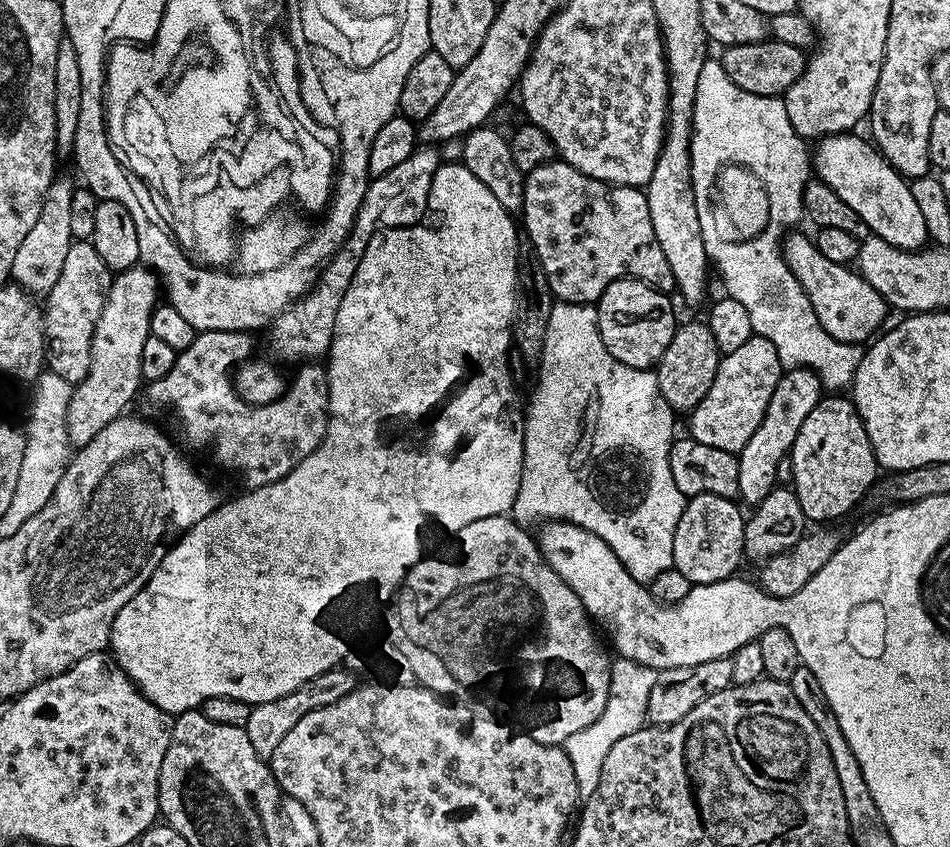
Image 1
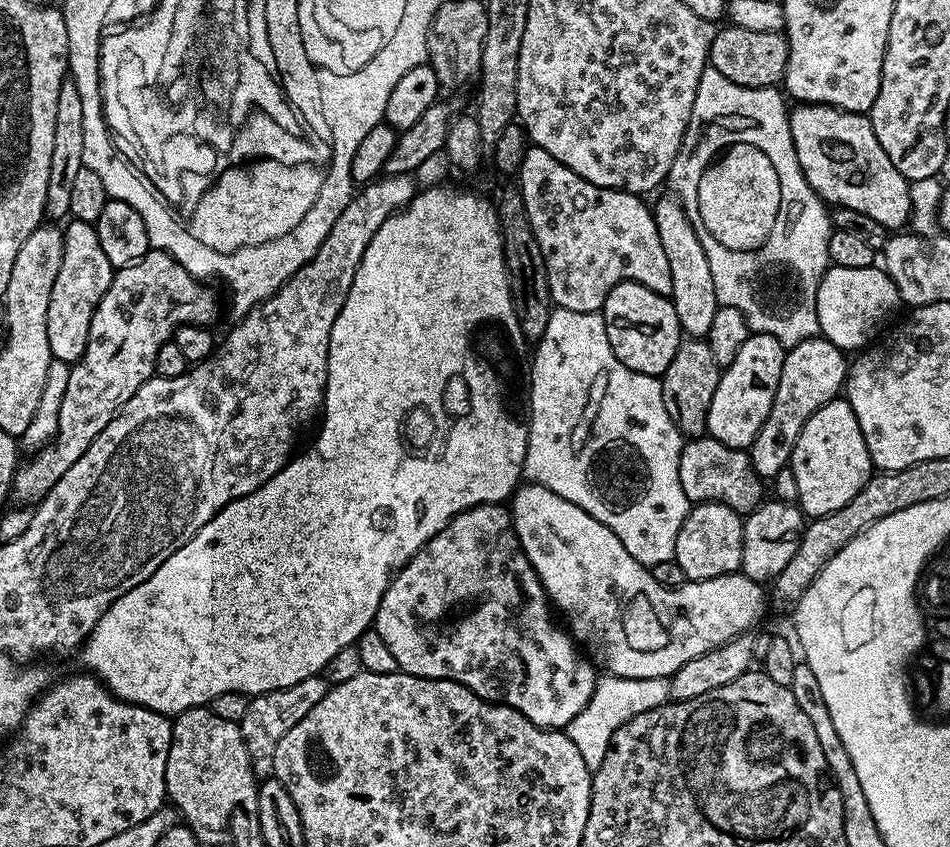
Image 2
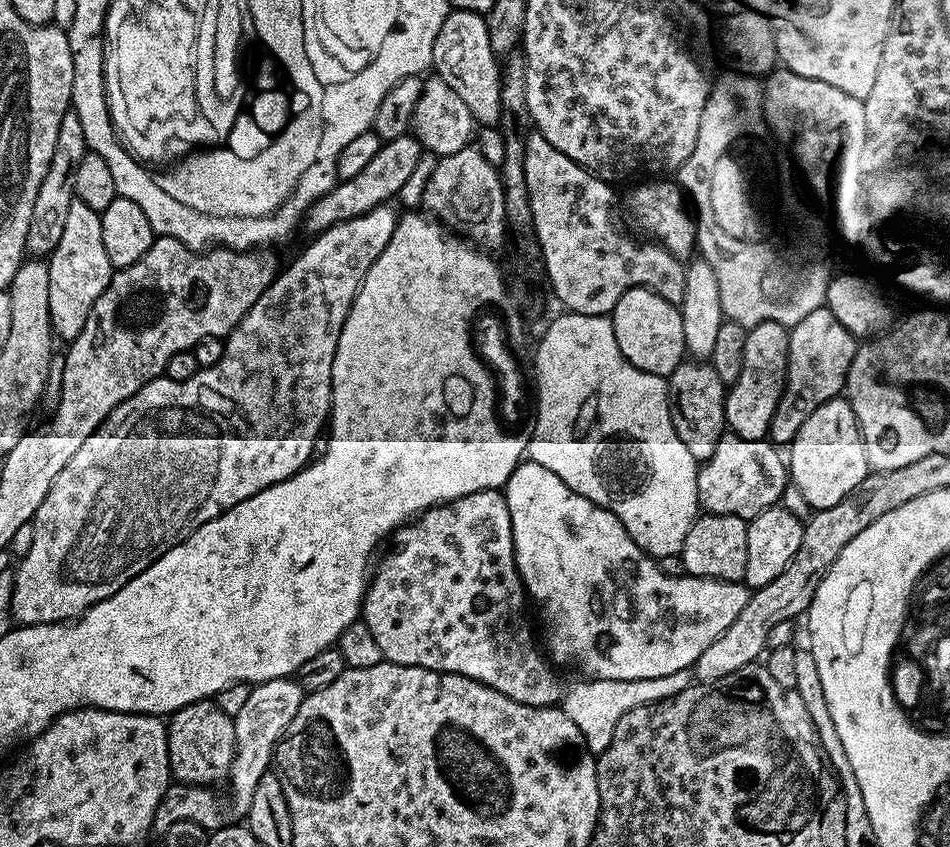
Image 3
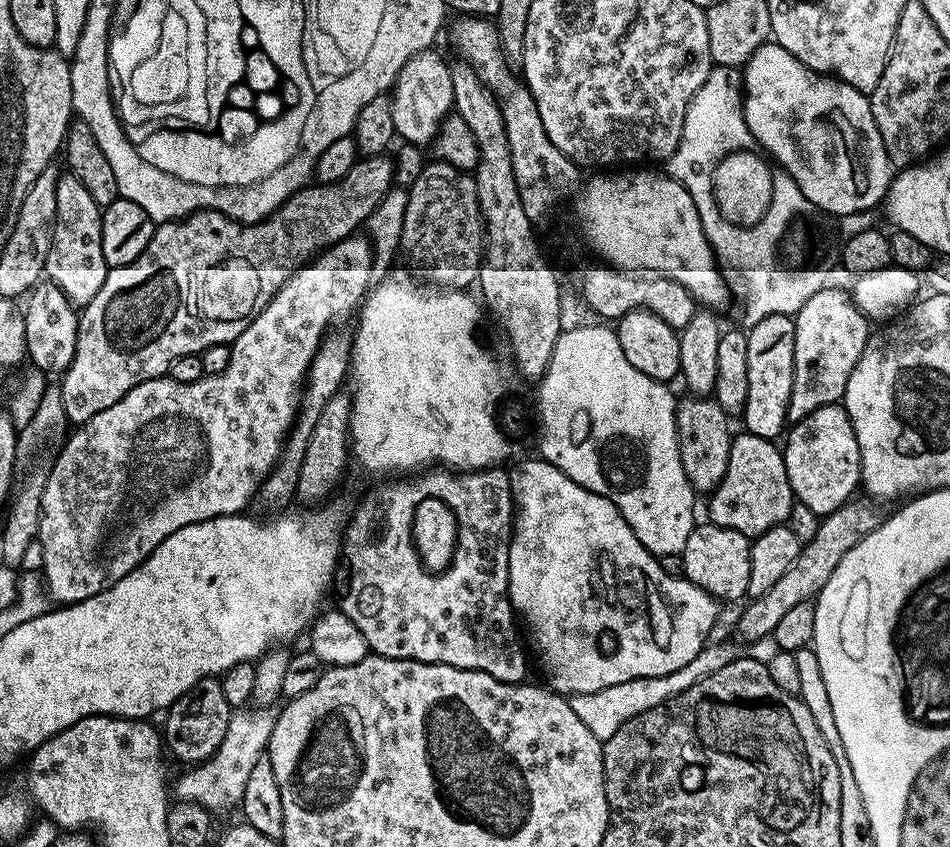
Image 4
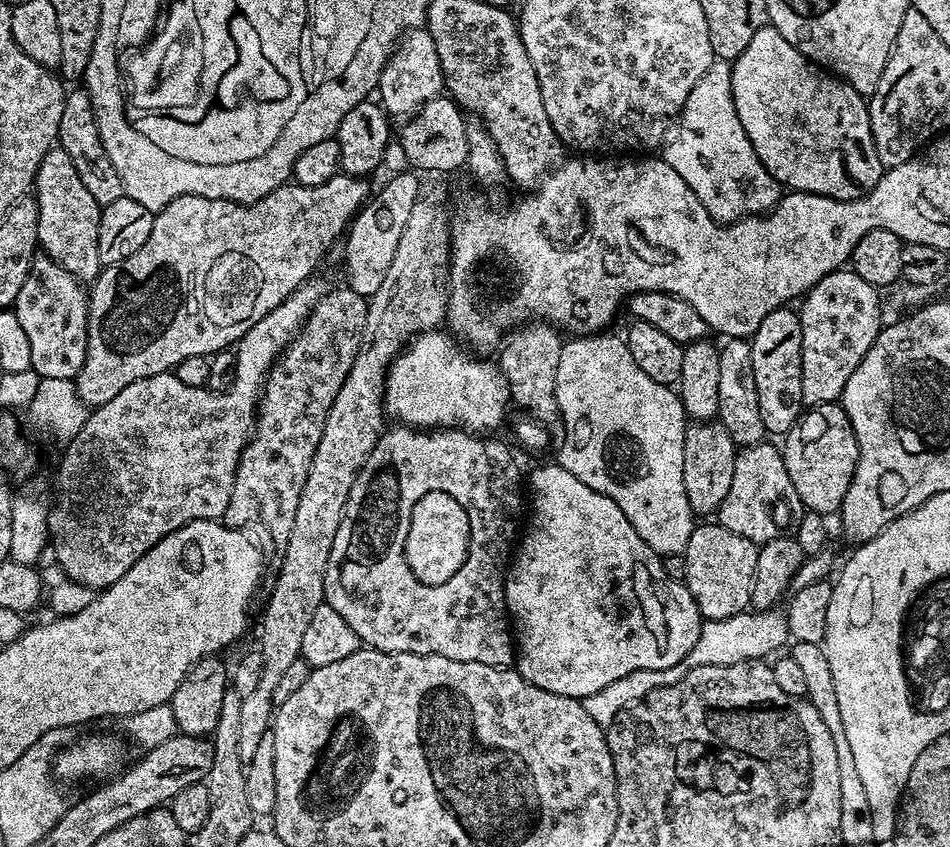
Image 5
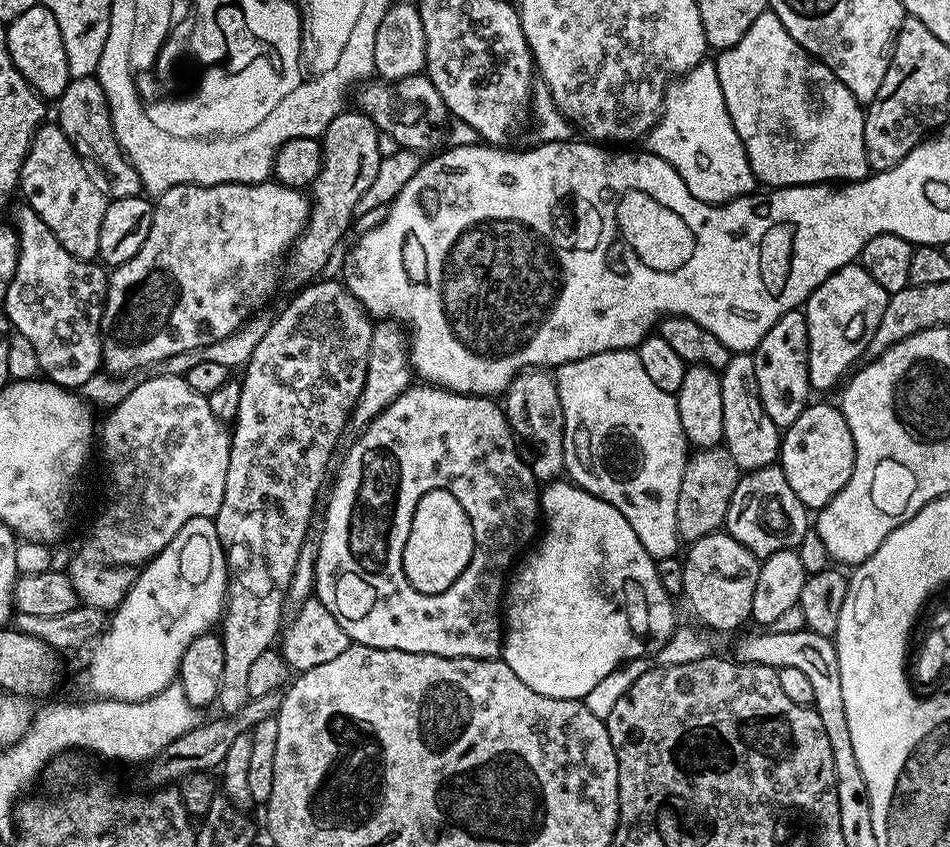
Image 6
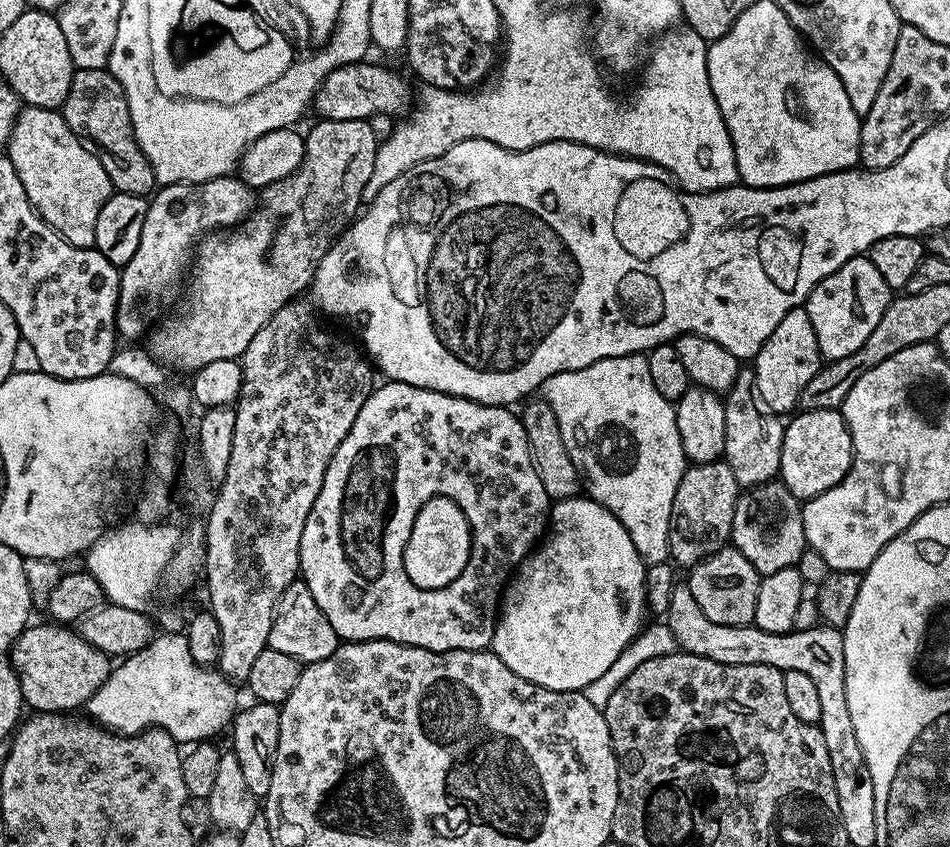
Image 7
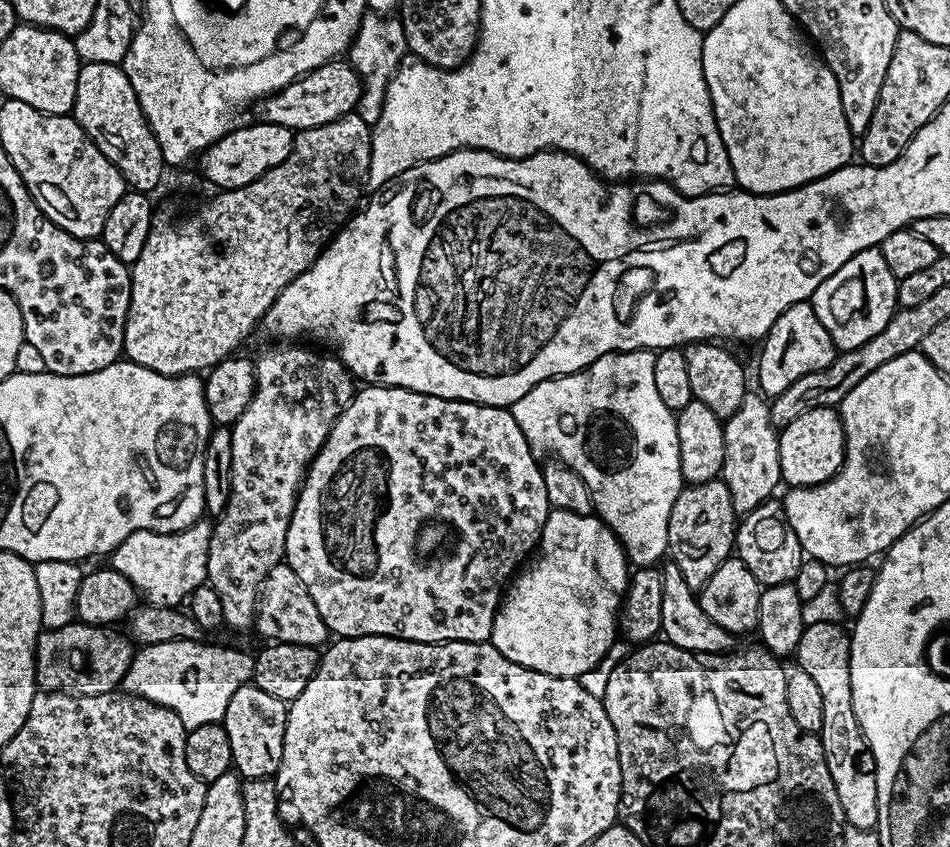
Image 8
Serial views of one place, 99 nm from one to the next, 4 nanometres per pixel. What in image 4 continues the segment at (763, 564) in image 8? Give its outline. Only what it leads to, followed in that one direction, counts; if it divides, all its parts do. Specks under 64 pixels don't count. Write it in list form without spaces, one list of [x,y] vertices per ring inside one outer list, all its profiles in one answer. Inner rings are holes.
[[[746,430],[741,431],[741,436],[733,435],[726,474],[707,500],[707,519],[718,526],[738,530],[743,536],[755,538],[766,530],[781,527],[794,503],[783,451],[773,441],[758,438]]]

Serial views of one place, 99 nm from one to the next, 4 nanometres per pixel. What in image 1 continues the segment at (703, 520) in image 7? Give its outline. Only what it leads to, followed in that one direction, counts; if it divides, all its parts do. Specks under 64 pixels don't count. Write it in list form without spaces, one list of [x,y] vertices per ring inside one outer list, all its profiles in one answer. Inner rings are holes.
[[[703,319],[692,320],[689,324],[681,323],[677,327],[674,338],[670,338],[670,346],[666,346],[654,369],[658,378],[658,390],[662,398],[666,398],[673,413],[691,413],[698,402],[706,398],[710,386],[714,386],[714,374],[718,374],[721,355],[718,342],[714,342],[714,334],[710,334],[710,326]]]

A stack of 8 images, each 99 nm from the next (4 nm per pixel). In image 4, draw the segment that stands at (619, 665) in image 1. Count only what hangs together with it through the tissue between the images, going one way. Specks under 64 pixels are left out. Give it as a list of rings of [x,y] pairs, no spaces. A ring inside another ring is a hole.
[[[712,642],[705,646],[686,666],[682,666],[682,670],[674,670],[674,674],[655,676],[654,678],[634,678],[630,682],[618,682],[618,686],[606,686],[606,690],[598,690],[590,694],[578,694],[577,696],[569,695],[568,701],[574,714],[578,714],[578,718],[582,718],[582,723],[590,729],[590,734],[594,734],[594,738],[603,742],[617,732],[618,726],[630,722],[630,718],[634,718],[654,706],[664,704],[667,700],[674,699],[678,694],[682,694],[682,690],[694,686],[694,682],[722,670],[722,666],[737,659],[737,656],[738,652],[735,652],[730,645]]]

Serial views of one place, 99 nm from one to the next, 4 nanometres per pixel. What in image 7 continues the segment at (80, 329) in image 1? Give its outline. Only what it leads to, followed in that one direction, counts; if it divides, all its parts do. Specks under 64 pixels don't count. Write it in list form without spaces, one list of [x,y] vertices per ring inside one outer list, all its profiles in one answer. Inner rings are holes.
[[[21,107],[6,145],[6,155],[26,190],[28,201],[36,207],[43,220],[74,246],[93,247],[98,214],[102,214],[102,206],[111,198],[114,189],[99,155],[81,137],[73,134],[63,115],[54,108]]]

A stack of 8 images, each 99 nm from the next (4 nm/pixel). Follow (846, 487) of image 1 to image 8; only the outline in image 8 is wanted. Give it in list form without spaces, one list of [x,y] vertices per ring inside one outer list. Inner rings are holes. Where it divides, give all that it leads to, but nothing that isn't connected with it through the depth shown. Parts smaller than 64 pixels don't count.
[[[836,408],[806,410],[806,414],[798,414],[790,426],[779,429],[779,433],[780,478],[785,485],[809,488],[821,484],[836,475],[844,465],[844,424]]]

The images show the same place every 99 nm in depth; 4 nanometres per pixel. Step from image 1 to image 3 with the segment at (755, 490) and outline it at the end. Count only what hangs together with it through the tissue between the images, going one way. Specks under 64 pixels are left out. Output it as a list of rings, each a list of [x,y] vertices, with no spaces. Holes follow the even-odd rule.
[[[827,306],[814,310],[814,314],[806,314],[802,322],[791,325],[788,334],[788,379],[784,381],[784,393],[768,427],[767,439],[773,445],[791,445],[798,430],[802,430],[802,422],[806,422],[818,406],[837,399],[845,391],[857,347],[857,337],[852,336],[838,318],[834,318]]]

